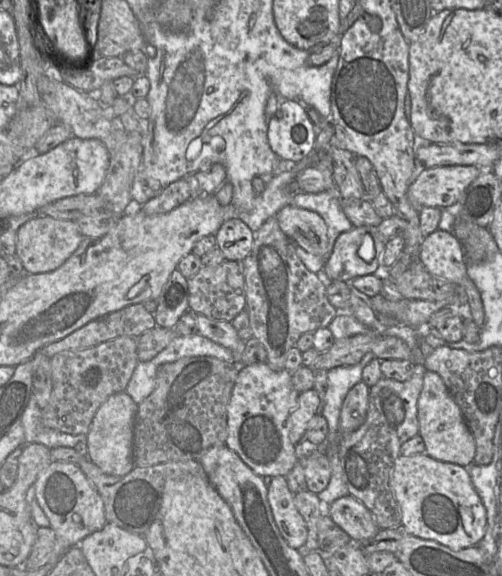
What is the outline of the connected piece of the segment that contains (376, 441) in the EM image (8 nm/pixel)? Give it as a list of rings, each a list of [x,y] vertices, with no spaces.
[[[415,364],[412,376],[405,381],[382,377],[369,389],[369,404],[365,422],[356,430],[341,435],[339,459],[349,494],[359,499],[371,512],[380,530],[401,525],[401,509],[396,501],[389,480],[401,445],[419,433],[418,399],[423,387],[425,367]]]

